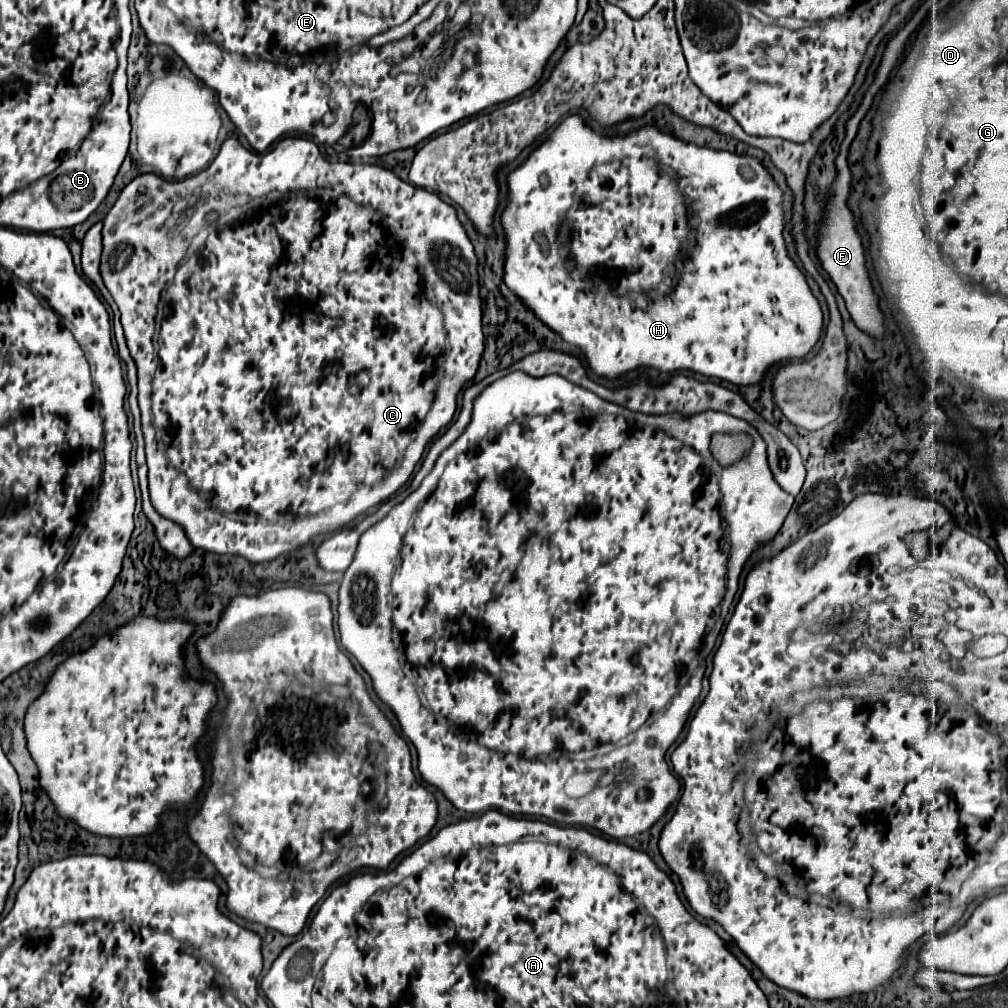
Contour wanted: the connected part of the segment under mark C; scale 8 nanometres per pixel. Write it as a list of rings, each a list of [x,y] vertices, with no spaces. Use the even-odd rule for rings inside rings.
[[[287,137],[277,141],[265,153],[253,153],[245,149],[237,139],[227,139],[221,145],[215,161],[207,169],[189,179],[165,181],[153,173],[135,177],[129,185],[125,185],[119,199],[115,201],[115,205],[103,221],[101,275],[105,287],[109,289],[111,297],[115,299],[121,311],[121,325],[125,329],[127,347],[137,367],[138,405],[145,440],[148,487],[153,507],[163,517],[177,521],[185,529],[187,539],[193,547],[213,551],[219,555],[241,555],[251,563],[271,561],[283,553],[289,553],[305,545],[311,537],[335,531],[347,525],[349,519],[355,519],[359,513],[367,511],[369,507],[389,499],[411,477],[429,439],[433,439],[443,427],[447,427],[447,423],[451,423],[457,411],[457,393],[467,385],[467,381],[473,379],[479,367],[479,359],[483,355],[483,311],[479,299],[477,257],[463,225],[455,215],[455,209],[441,201],[435,193],[413,187],[397,179],[391,171],[383,167],[365,163],[327,161],[311,139]],[[275,191],[277,197],[269,201],[267,209],[261,209],[261,197],[267,197]],[[205,224],[207,228],[210,225],[229,227],[215,229],[203,242],[200,240],[200,231]],[[233,227],[239,227],[239,235],[243,235],[241,241],[237,241],[239,245],[233,243]],[[195,241],[204,245],[200,250],[200,256],[206,261],[199,261],[199,267],[187,277],[183,291],[173,291],[171,283],[177,273],[177,267]],[[223,251],[233,251],[233,271],[223,271],[219,267]],[[163,289],[163,319],[157,337],[161,345],[155,347],[155,313]],[[443,349],[447,349],[447,357],[443,361],[445,375],[441,381],[437,381],[435,391],[433,357],[437,363],[437,357]],[[417,437],[419,449],[415,453],[415,459],[407,461],[407,447]]]

